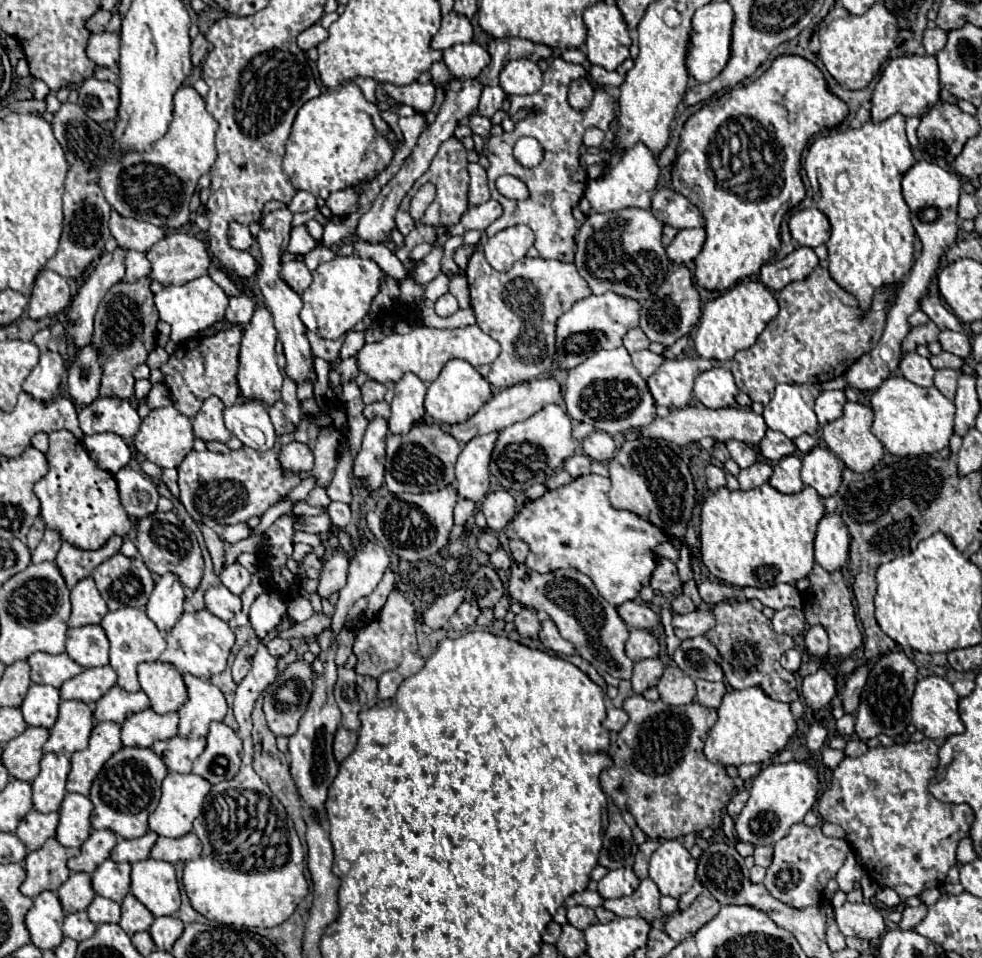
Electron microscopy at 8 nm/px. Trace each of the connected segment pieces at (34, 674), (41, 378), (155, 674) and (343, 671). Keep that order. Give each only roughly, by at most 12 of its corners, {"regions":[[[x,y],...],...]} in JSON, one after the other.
{"regions":[[[67,654],[27,658],[31,682],[61,688],[83,672]],[[45,350],[25,378],[35,400],[55,398],[65,360]],[[163,662],[137,666],[141,690],[157,714],[187,700],[179,670]],[[339,666],[341,726],[357,732],[359,712],[377,702],[377,678]]]}

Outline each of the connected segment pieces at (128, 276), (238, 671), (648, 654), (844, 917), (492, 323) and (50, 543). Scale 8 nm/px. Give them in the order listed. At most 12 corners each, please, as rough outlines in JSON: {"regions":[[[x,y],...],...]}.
{"regions":[[[129,250],[125,256],[123,282],[147,276],[151,264],[143,252]],[[245,644],[233,662],[233,682],[245,678],[251,658],[257,652],[255,644]],[[631,628],[625,654],[657,658],[659,640],[649,630]],[[845,902],[835,910],[843,936],[875,940],[885,934],[873,904]],[[467,266],[477,326],[501,344],[487,380],[555,368],[555,322],[591,296],[577,268]],[[45,530],[33,550],[33,564],[53,562],[61,538],[57,530]]]}

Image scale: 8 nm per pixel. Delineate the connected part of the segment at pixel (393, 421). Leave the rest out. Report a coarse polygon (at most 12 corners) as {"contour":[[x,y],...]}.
{"contour":[[415,374],[395,384],[393,434],[407,434],[425,418],[427,386]]}

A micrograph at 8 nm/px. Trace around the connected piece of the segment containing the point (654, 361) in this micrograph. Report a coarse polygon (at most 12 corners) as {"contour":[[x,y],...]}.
{"contour":[[649,350],[631,354],[635,370],[643,378],[663,364],[663,356]]}

